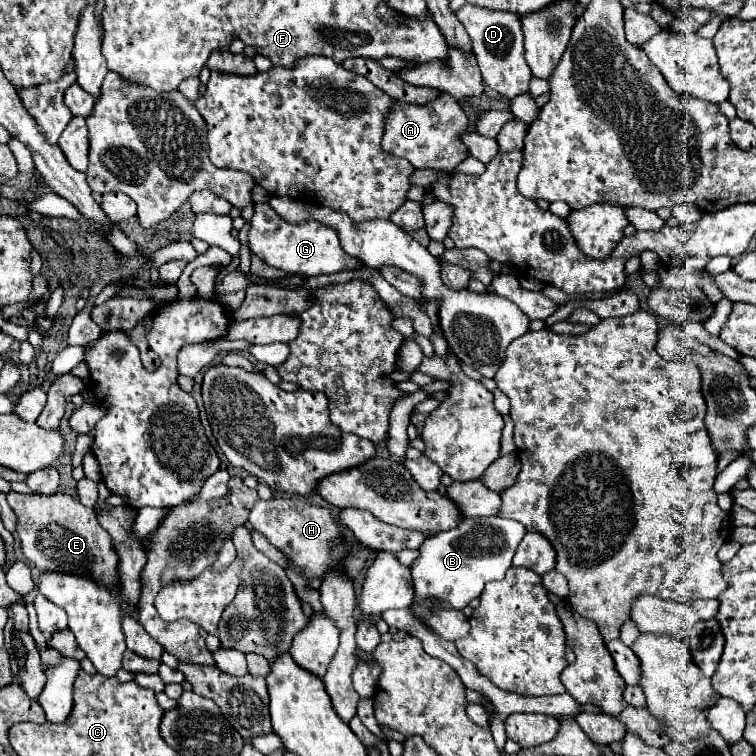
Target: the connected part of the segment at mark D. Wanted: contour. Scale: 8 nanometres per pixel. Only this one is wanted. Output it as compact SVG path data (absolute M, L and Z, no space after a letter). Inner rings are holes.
M465 3L457 13L457 19L463 23L465 31L469 33L473 41L473 53L477 59L477 65L481 69L481 77L485 85L489 85L499 95L513 99L521 93L529 91L531 71L525 63L525 49L523 49L523 33L521 33L521 21L515 13L503 13L503 11L491 11L491 9L479 9Z

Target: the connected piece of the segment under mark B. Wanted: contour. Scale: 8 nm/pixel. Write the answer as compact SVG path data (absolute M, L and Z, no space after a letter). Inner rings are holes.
M503 517L463 519L459 527L429 537L419 547L419 557L411 565L415 605L425 605L429 613L437 607L463 609L471 599L479 597L485 583L503 579L511 567L513 553L527 529L519 521Z

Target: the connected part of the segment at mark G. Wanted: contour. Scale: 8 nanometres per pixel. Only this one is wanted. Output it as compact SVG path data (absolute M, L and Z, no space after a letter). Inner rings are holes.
M269 203L255 205L255 215L251 219L249 229L249 247L253 255L261 257L267 265L277 267L287 273L299 273L299 275L323 275L323 273L337 273L343 269L353 269L355 265L361 265L355 257L349 257L341 245L339 237L333 229L329 229L323 223L303 223L303 225L291 225L285 223L271 207Z

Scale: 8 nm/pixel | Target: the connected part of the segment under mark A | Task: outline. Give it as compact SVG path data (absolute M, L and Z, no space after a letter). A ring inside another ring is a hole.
M441 91L439 99L433 99L425 105L399 103L393 99L391 111L385 115L381 147L389 155L407 159L413 167L453 173L455 167L469 157L469 149L461 141L465 133L469 133L469 119L465 111L449 93Z

